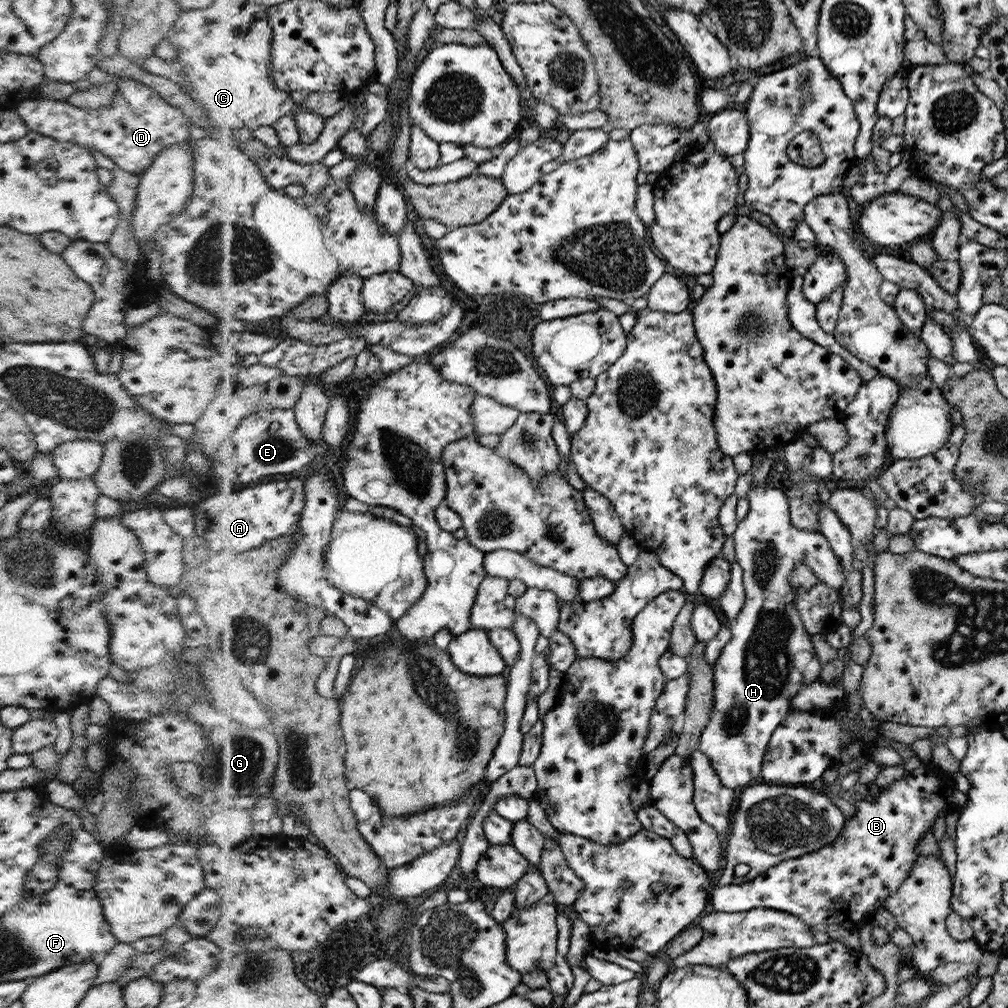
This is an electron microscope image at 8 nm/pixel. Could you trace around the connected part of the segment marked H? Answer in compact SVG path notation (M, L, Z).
M765 484L750 489L746 494L749 500L748 514L743 521L739 521L732 535L735 563L743 574L745 603L736 620L730 624L730 640L713 666L713 707L699 744L699 749L709 756L717 774L721 775L722 782L731 789L745 788L752 784L752 780L761 776L761 766L764 764L765 753L768 752L773 733L787 714L798 711L791 705L791 700L798 696L806 685L821 676L820 664L814 656L810 634L802 628L802 622L798 618L784 618L784 604L794 600L790 574L796 570L796 566L804 564L816 574L820 582L834 590L840 591L846 581L840 559L834 555L828 539L821 532L804 530L792 521L788 493L786 488L772 489Z

